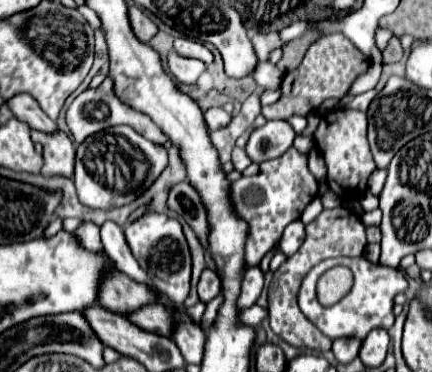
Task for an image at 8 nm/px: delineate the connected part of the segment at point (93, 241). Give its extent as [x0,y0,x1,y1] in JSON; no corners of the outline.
[75,223,101,251]

